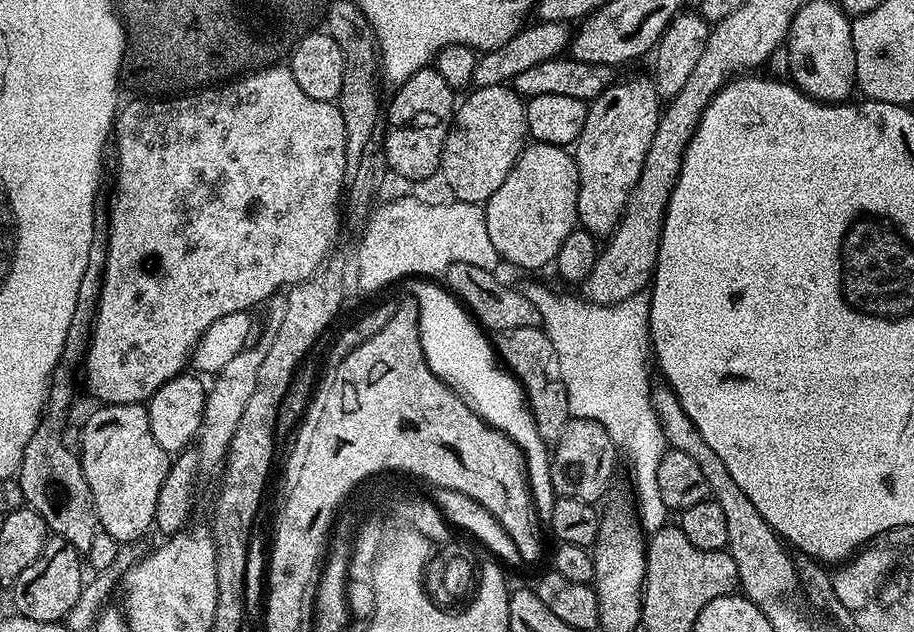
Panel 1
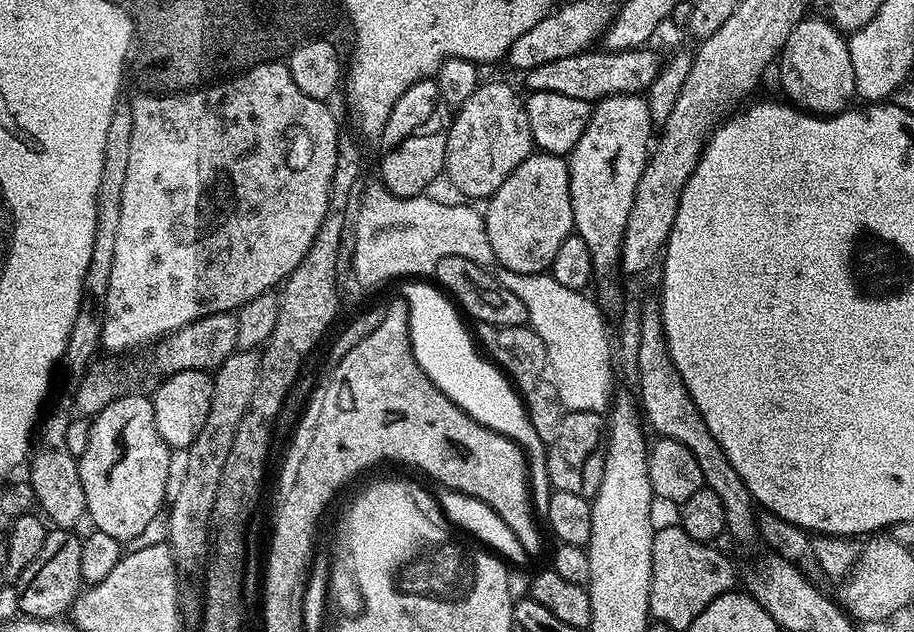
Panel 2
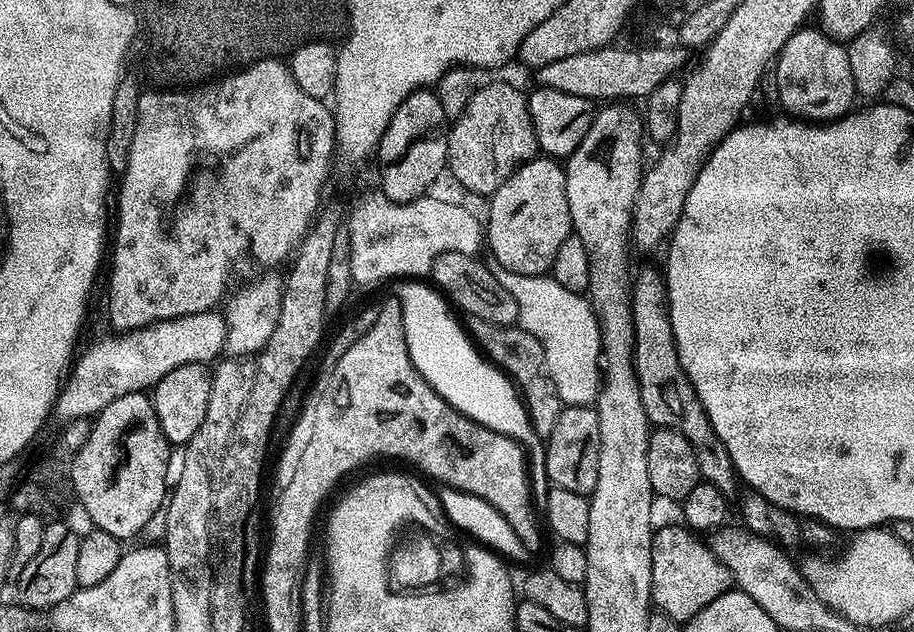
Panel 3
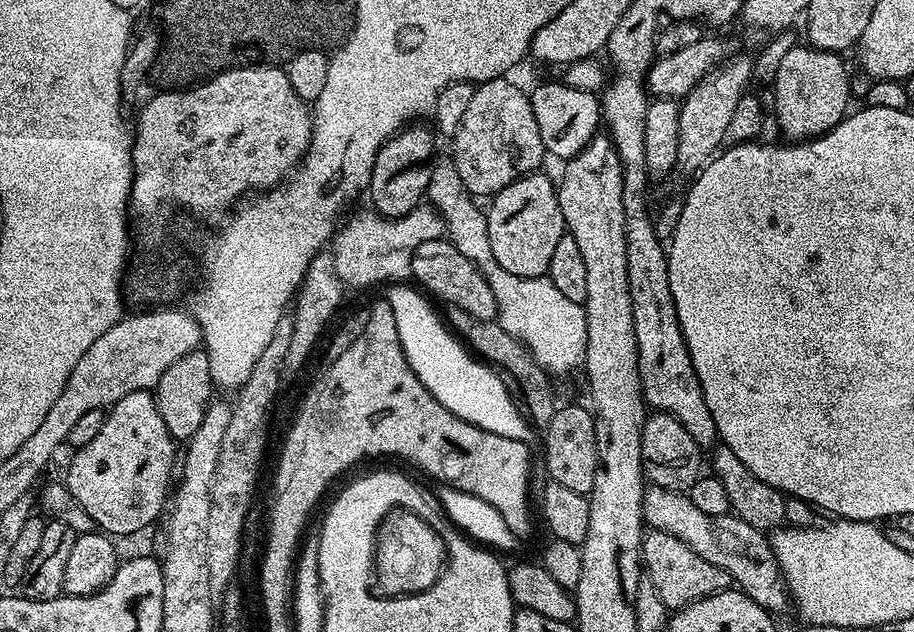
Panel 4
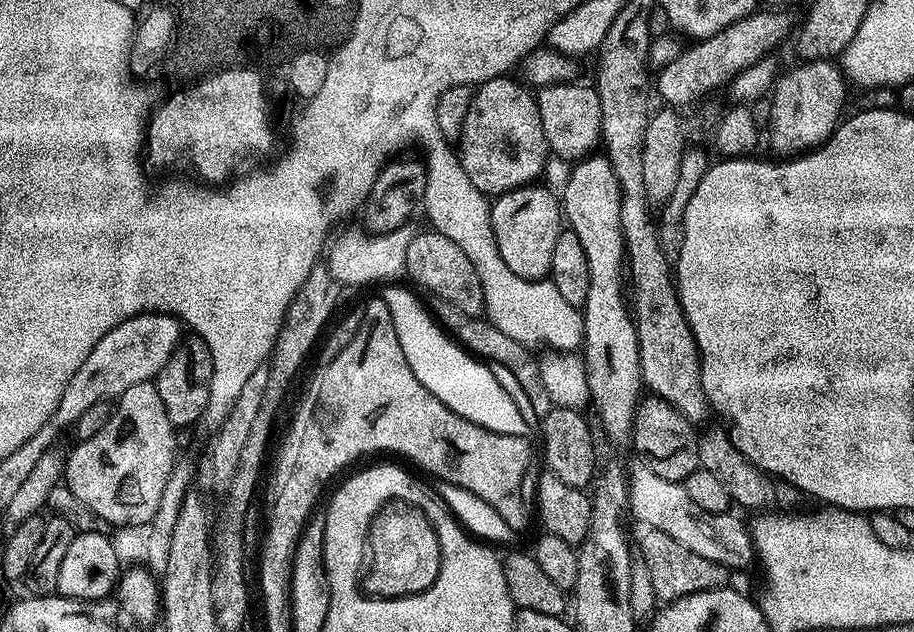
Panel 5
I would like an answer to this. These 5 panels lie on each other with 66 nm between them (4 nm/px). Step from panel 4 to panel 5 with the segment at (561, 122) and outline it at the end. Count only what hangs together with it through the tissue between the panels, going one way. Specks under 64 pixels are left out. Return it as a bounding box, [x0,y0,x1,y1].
[535,82,602,162]

